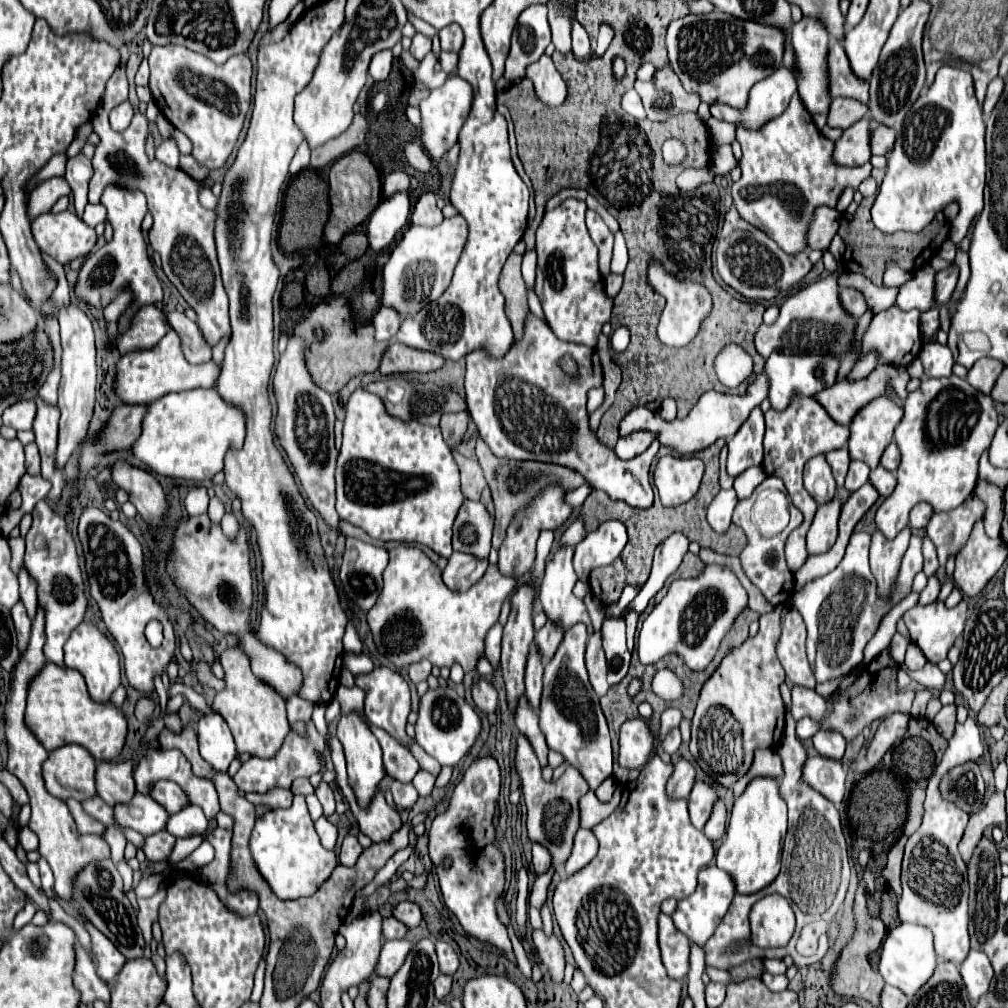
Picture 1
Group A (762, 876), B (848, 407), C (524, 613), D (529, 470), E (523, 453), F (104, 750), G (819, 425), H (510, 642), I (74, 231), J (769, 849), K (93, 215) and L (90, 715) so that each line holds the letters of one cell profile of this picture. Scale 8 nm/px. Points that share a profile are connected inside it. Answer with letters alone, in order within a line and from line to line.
A J
B
C H
D
E
F L
G
I
K

